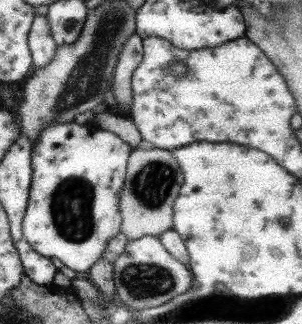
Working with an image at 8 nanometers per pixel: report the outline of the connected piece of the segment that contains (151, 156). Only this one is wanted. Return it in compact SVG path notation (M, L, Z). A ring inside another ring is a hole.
M149 146L133 148L128 158L127 180L120 191L120 212L123 215L120 234L131 241L148 236L158 237L172 230L174 206L183 184L184 171L173 151Z

